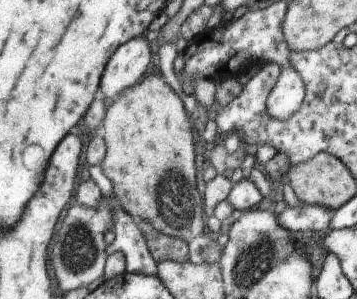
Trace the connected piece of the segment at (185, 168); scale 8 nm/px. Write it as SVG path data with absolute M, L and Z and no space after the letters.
M159 73L142 79L141 83L133 84L118 94L106 109L102 119L105 151L99 165L103 175L112 183L112 193L125 213L137 222L147 222L158 232L187 243L205 231L204 207L195 183L191 124L180 97L165 84Z

